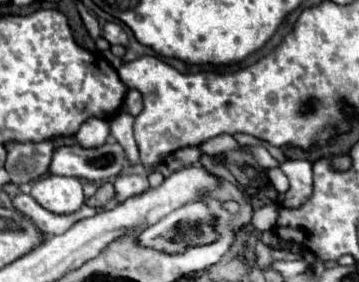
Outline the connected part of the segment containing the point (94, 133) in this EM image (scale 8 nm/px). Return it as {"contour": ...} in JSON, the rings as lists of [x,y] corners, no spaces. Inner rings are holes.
{"contour":[[[89,118],[81,124],[81,128],[75,134],[75,140],[81,148],[97,148],[103,146],[109,140],[109,124],[107,120]]]}

